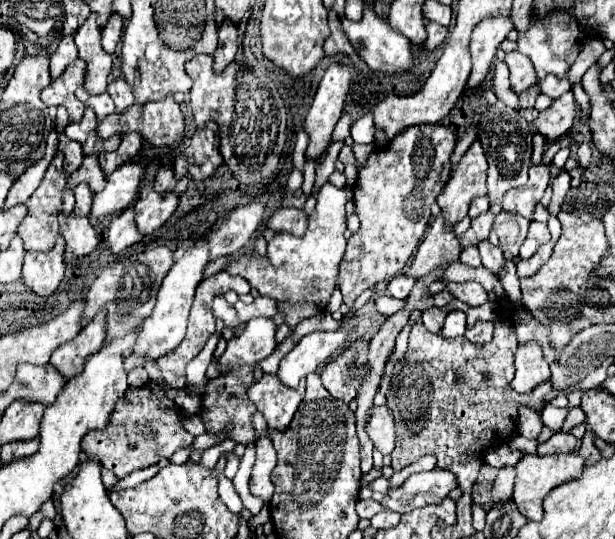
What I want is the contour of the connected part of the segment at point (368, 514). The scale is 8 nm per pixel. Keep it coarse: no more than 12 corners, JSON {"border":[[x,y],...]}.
{"border":[[359,500],[357,516],[373,518],[383,506],[375,500]]}

